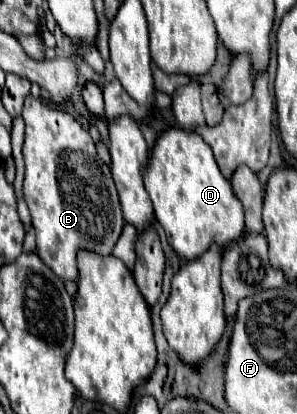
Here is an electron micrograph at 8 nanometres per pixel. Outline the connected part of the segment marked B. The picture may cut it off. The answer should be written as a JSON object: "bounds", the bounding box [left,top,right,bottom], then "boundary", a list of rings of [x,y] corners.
{"bounds":[23,95,123,281],"boundary":[[[29,95],[23,105],[23,121],[25,121],[25,143],[23,143],[23,159],[25,159],[25,181],[23,195],[27,207],[31,211],[33,229],[37,237],[37,255],[57,277],[63,281],[77,281],[77,251],[87,249],[97,255],[111,255],[121,229],[123,229],[123,213],[117,197],[117,189],[111,177],[111,169],[97,157],[93,139],[89,131],[81,127],[81,123],[71,115],[53,105],[43,103]]]}

